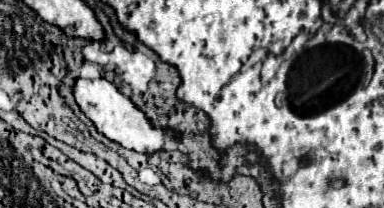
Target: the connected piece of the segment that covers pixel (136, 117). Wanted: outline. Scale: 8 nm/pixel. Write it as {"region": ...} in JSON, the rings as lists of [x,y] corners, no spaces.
{"region":[[[79,77],[73,85],[73,97],[79,105],[79,109],[93,121],[99,133],[103,133],[107,139],[117,141],[119,145],[139,151],[139,153],[155,153],[161,151],[167,141],[179,143],[179,137],[171,129],[157,129],[151,125],[151,121],[139,111],[129,97],[125,97],[113,83],[109,83],[103,77],[97,79],[83,79]]]}

